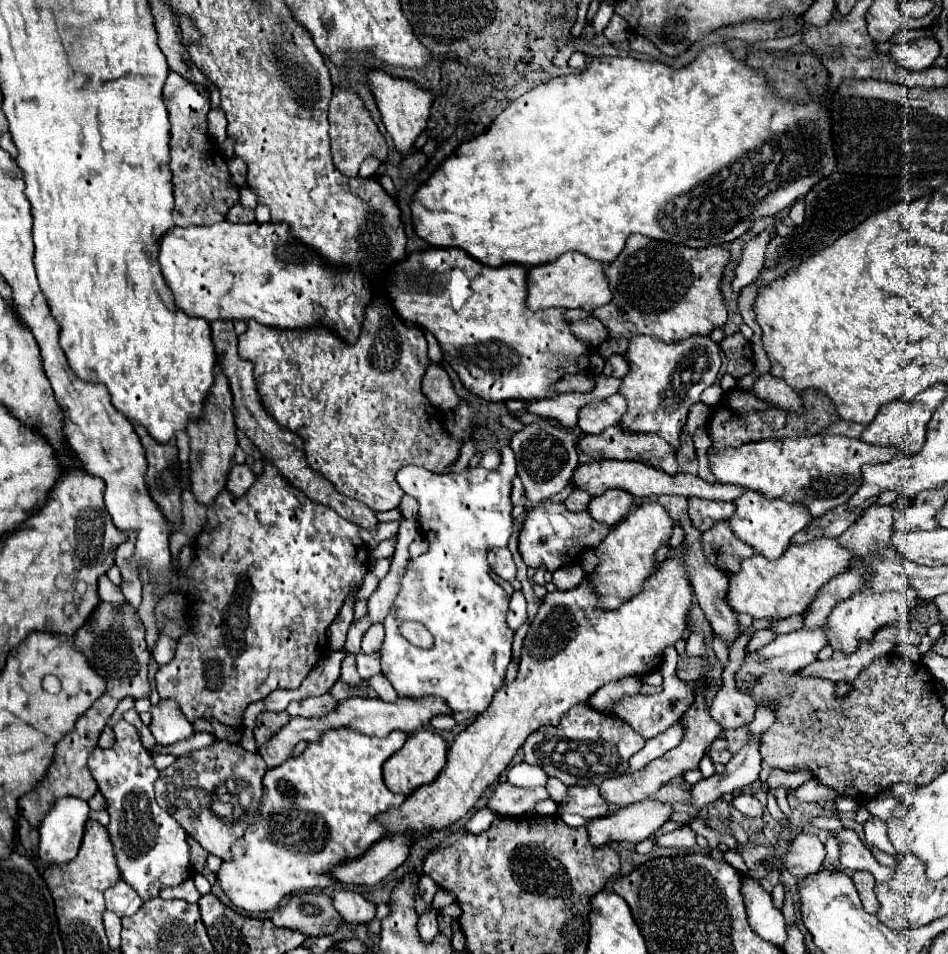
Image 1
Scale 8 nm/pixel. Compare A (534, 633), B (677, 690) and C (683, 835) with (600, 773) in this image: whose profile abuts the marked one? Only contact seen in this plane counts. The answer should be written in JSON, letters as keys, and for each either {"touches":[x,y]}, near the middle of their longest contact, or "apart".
{"A":{"touches":[552,724]},"B":{"touches":[628,724]},"C":"apart"}

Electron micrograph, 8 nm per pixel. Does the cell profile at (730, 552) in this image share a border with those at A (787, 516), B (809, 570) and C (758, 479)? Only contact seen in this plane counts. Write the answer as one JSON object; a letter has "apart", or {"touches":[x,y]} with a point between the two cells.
{"A":{"touches":[741,538]},"B":{"touches":[740,564]},"C":"apart"}

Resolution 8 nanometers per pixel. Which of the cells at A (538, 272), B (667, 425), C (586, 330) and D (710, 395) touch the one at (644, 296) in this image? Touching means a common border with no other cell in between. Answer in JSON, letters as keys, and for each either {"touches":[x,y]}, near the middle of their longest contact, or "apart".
{"A":{"touches":[609,287]},"B":{"touches":[668,341]},"C":{"touches":[602,324]},"D":"apart"}

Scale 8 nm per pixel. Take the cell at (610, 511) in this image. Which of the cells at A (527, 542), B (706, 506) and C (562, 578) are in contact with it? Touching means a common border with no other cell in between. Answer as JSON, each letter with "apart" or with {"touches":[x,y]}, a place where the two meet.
{"A":{"touches":[596,519]},"B":"apart","C":"apart"}

